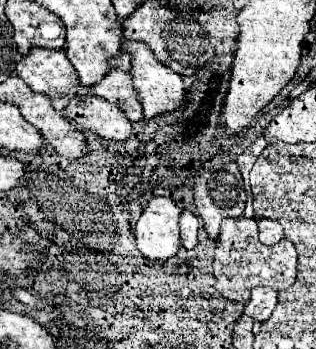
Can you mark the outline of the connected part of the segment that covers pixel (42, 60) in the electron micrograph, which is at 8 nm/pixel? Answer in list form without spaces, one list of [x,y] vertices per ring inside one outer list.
[[[32,49],[22,61],[18,61],[16,75],[24,79],[32,91],[48,95],[56,111],[62,111],[68,105],[80,85],[76,69],[66,53],[56,49]]]

